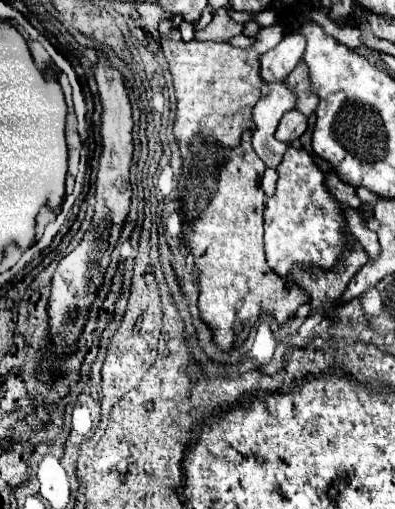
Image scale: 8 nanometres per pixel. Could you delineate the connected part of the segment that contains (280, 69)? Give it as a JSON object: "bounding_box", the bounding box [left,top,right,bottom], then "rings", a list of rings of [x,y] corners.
{"bounding_box":[259,32,305,84],"rings":[[[291,32],[273,50],[269,50],[261,56],[261,72],[259,72],[261,80],[265,84],[283,82],[293,72],[293,68],[301,60],[303,52],[305,52],[303,36],[297,36]]]}

